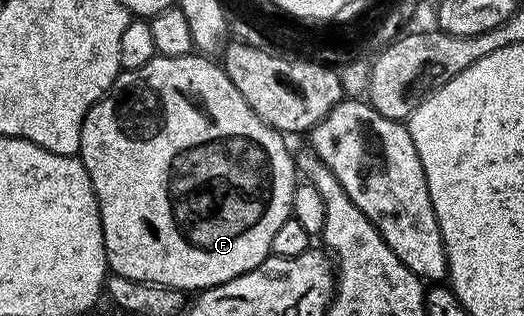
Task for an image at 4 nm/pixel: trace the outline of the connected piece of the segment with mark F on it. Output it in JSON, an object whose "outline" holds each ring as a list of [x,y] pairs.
{"outline":[[[193,52],[186,56],[174,56],[173,58],[161,58],[159,56],[151,58],[146,64],[142,64],[142,68],[134,68],[133,70],[121,70],[120,75],[114,80],[110,92],[103,96],[97,97],[96,102],[90,108],[90,112],[86,112],[86,120],[82,124],[80,131],[82,132],[82,140],[80,141],[79,160],[86,168],[86,173],[90,176],[90,184],[94,188],[94,196],[98,200],[98,212],[102,216],[102,240],[106,244],[106,260],[108,268],[112,274],[118,276],[126,276],[135,282],[149,282],[150,284],[158,284],[159,286],[169,286],[172,290],[182,290],[185,292],[199,292],[201,290],[209,290],[211,286],[218,284],[226,284],[230,280],[234,280],[238,276],[242,276],[246,272],[250,272],[254,268],[258,268],[258,264],[262,264],[262,260],[266,260],[272,254],[272,245],[274,244],[274,236],[278,233],[278,227],[286,224],[286,220],[292,217],[292,201],[294,200],[294,192],[298,185],[298,171],[294,161],[293,151],[288,151],[285,135],[279,130],[268,126],[254,112],[254,108],[250,108],[250,104],[246,104],[246,100],[242,96],[242,92],[238,92],[238,88],[234,88],[234,84],[230,80],[230,76],[226,76],[223,65],[216,66],[211,57],[201,56],[199,53]]]}

